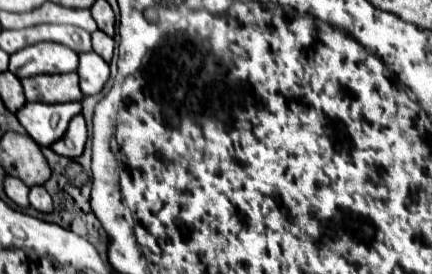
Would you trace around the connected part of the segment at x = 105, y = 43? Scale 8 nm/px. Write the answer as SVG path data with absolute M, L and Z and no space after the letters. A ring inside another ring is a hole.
M95 31L95 33L91 33L91 37L93 37L93 51L99 53L109 63L113 57L113 47L115 47L113 37L109 37L103 31Z

